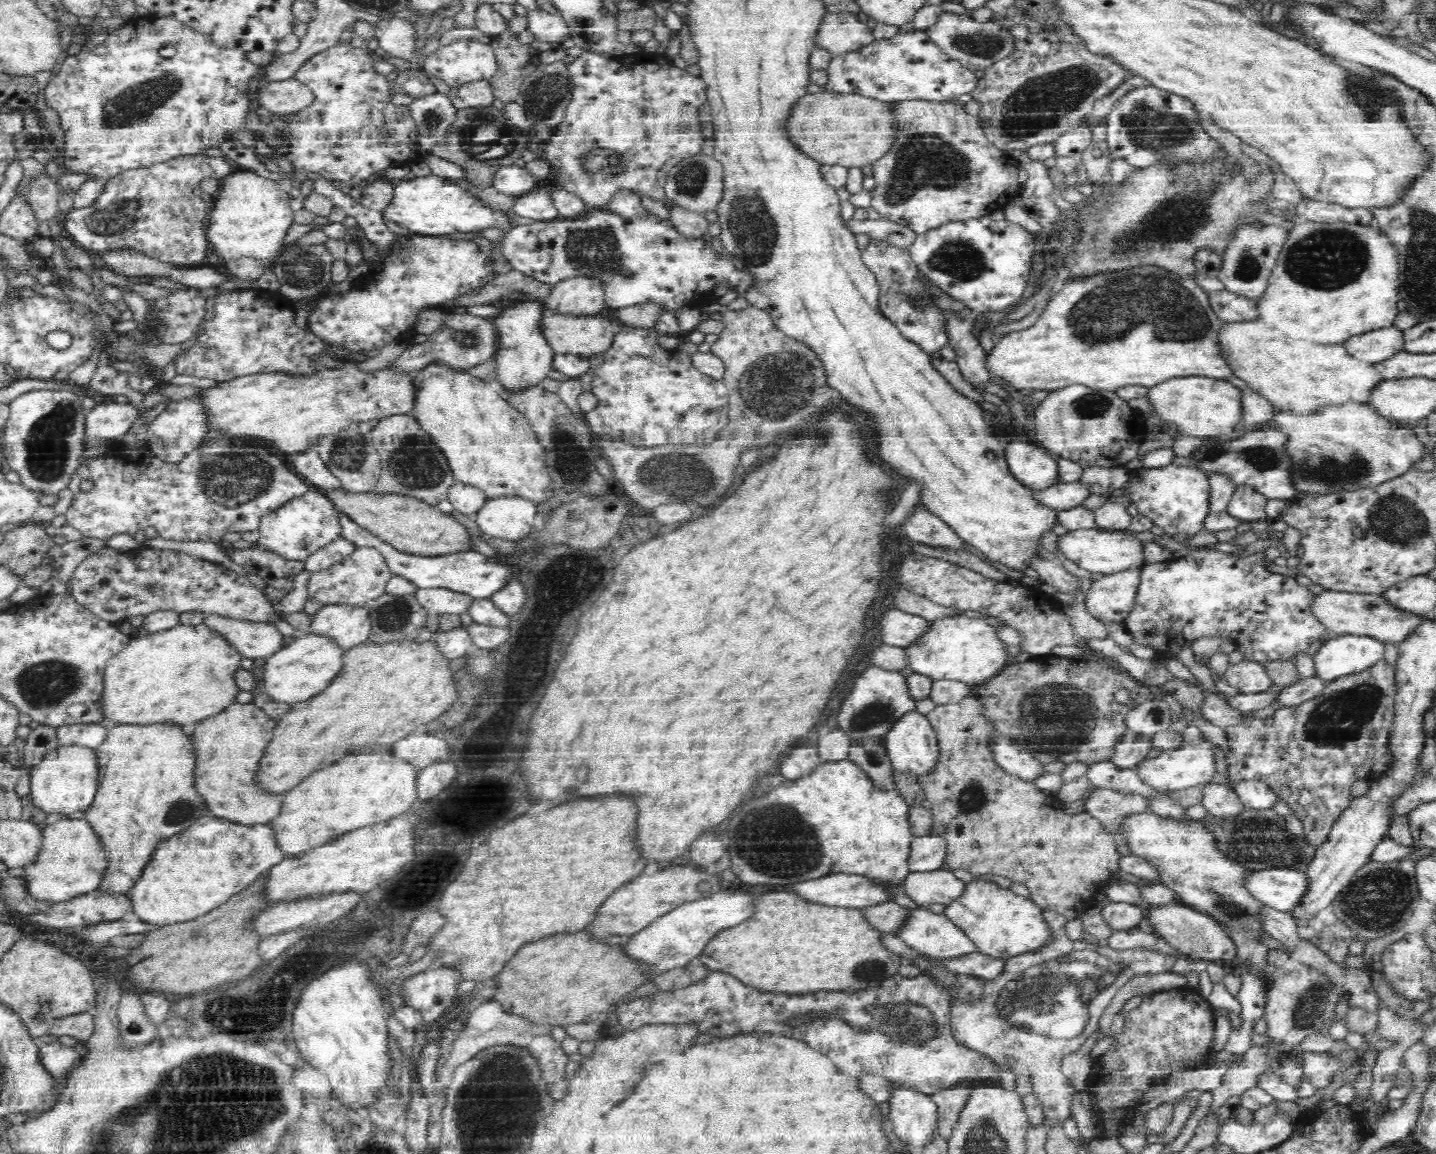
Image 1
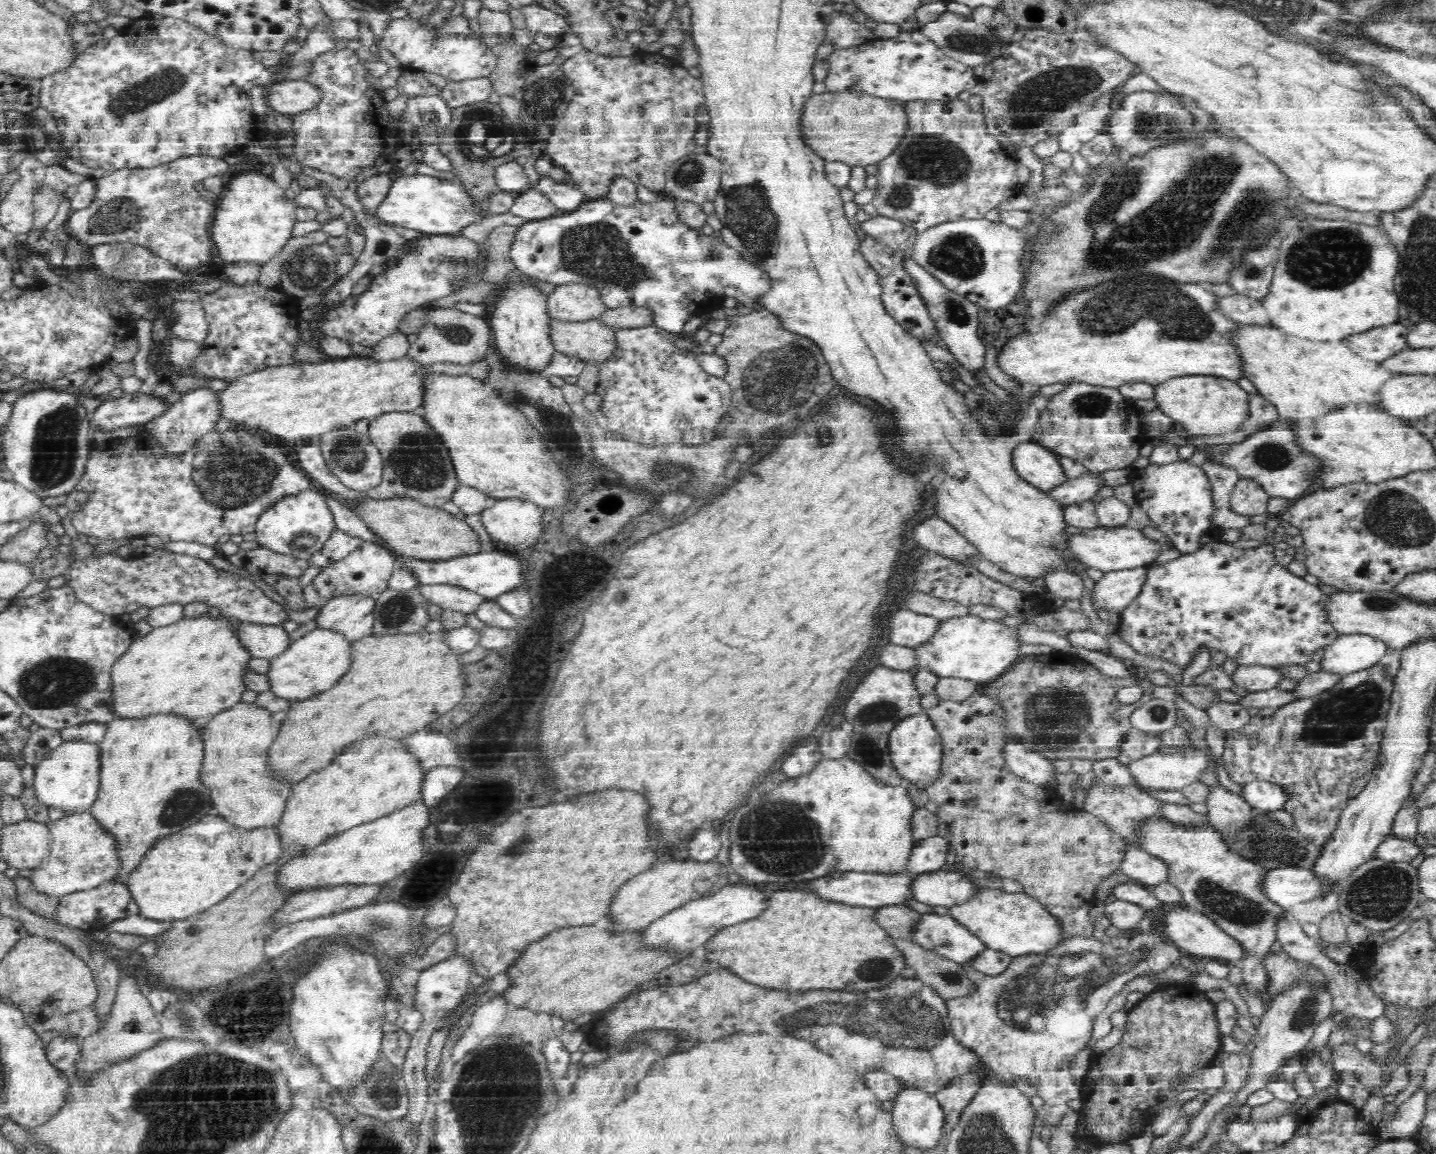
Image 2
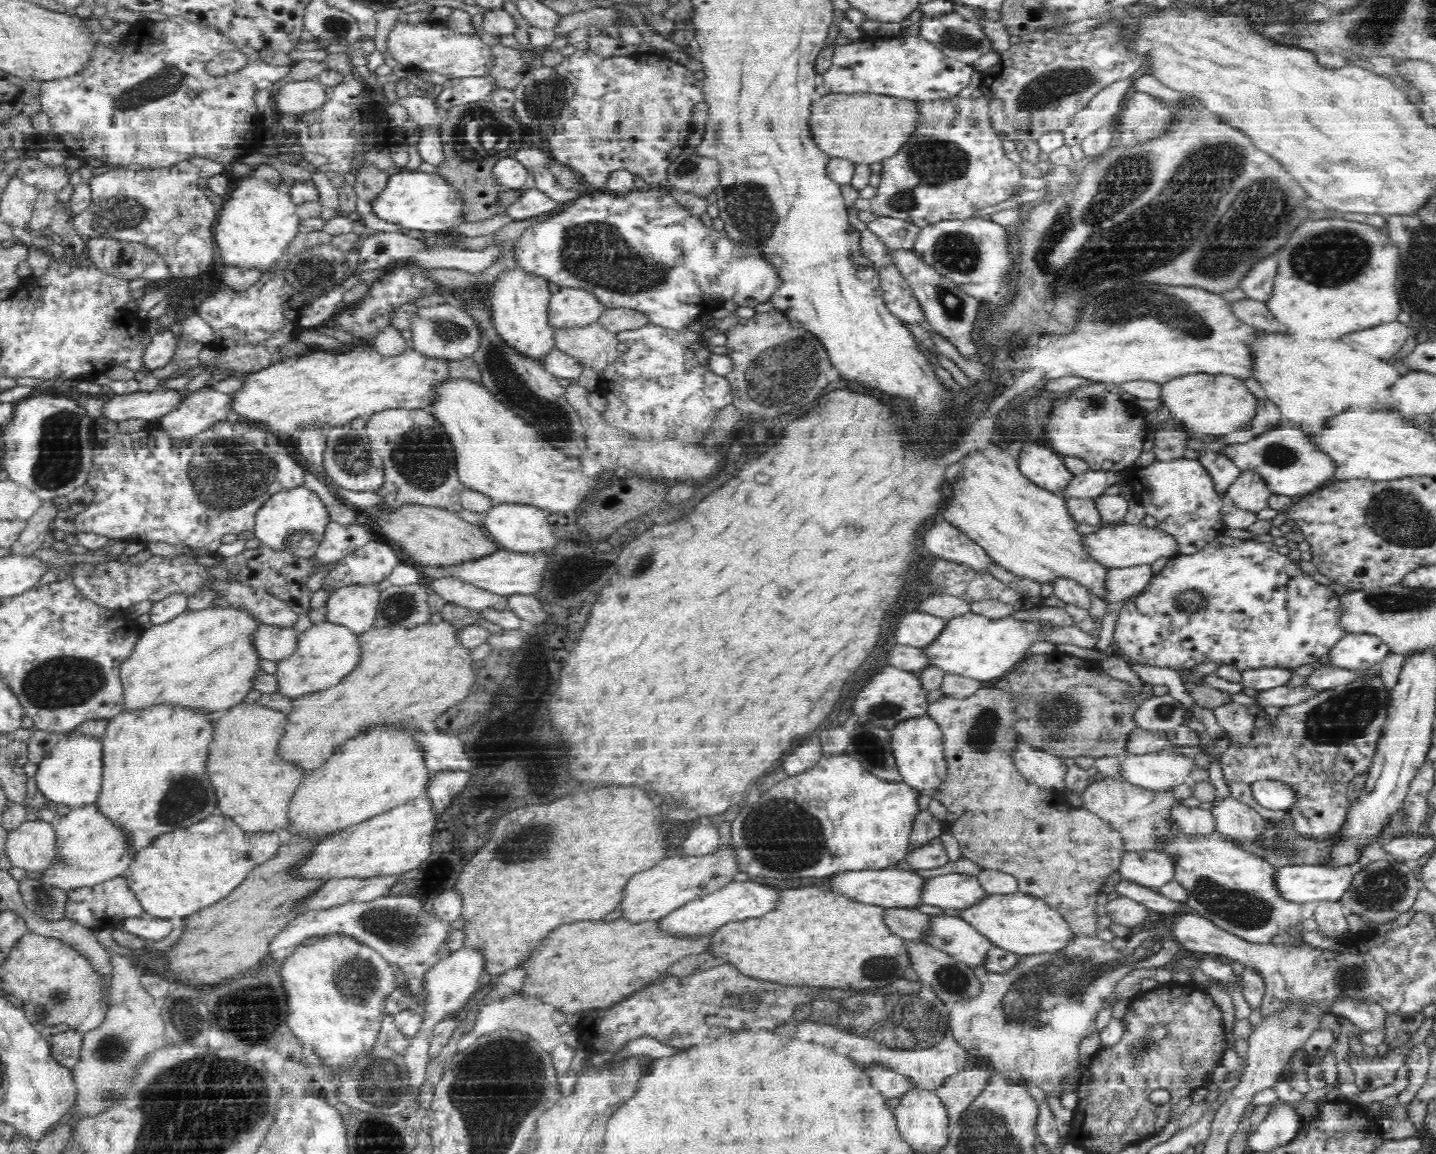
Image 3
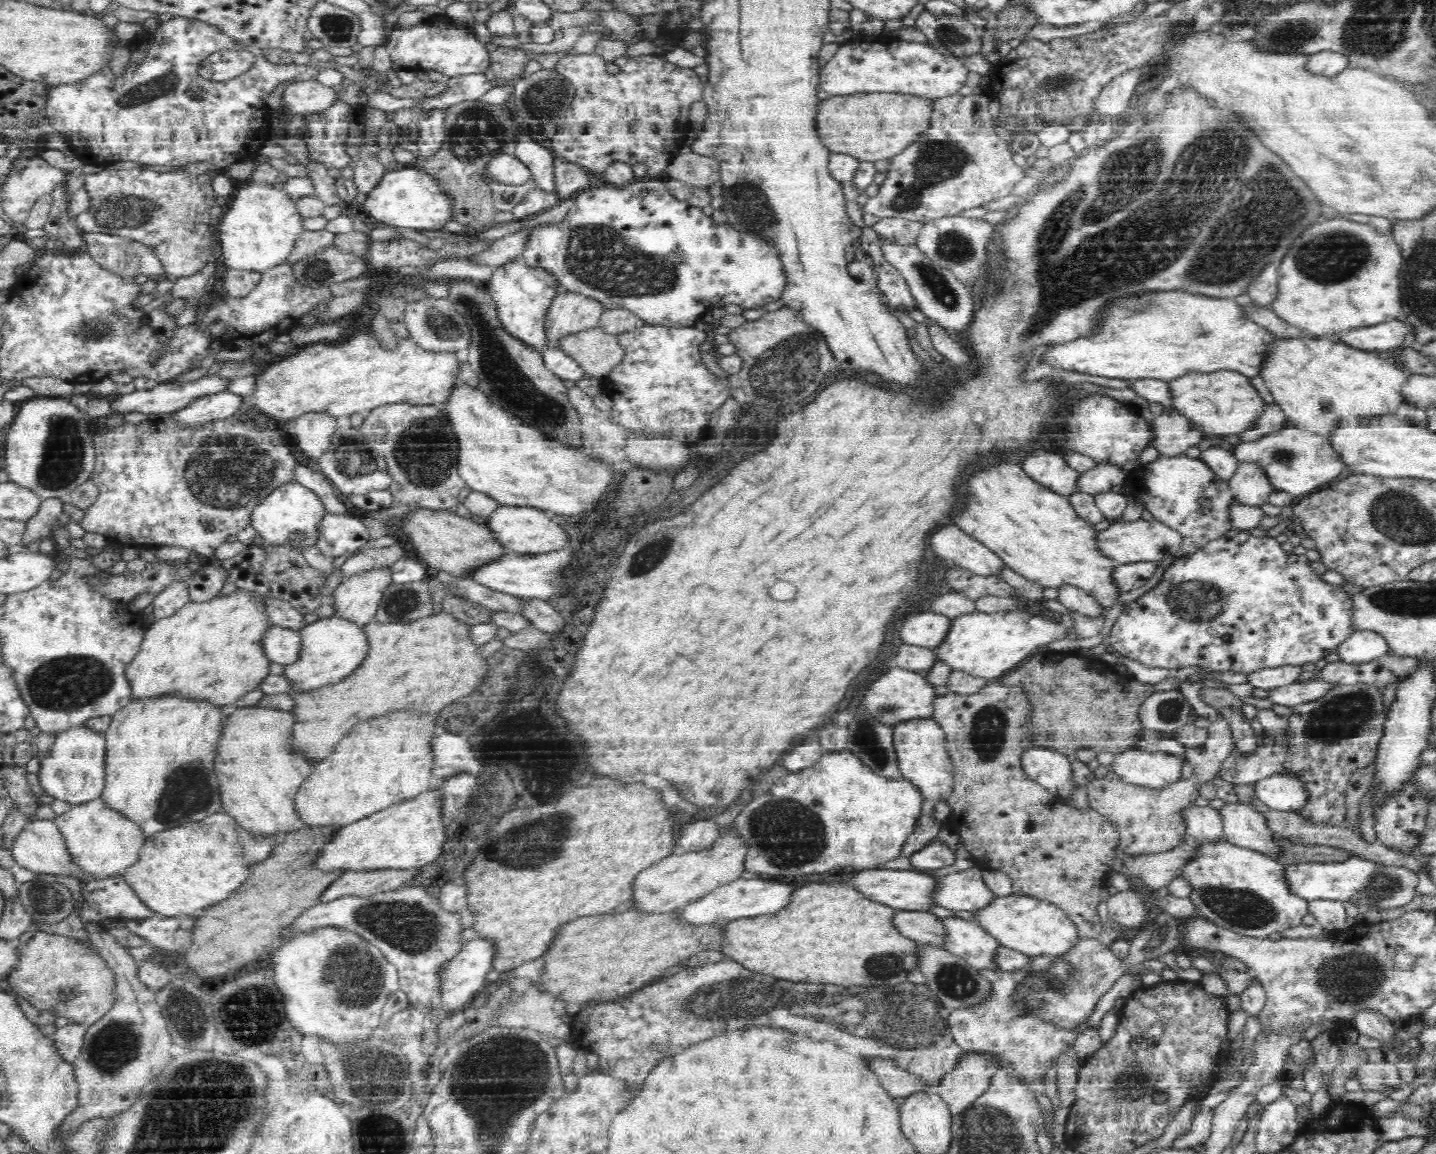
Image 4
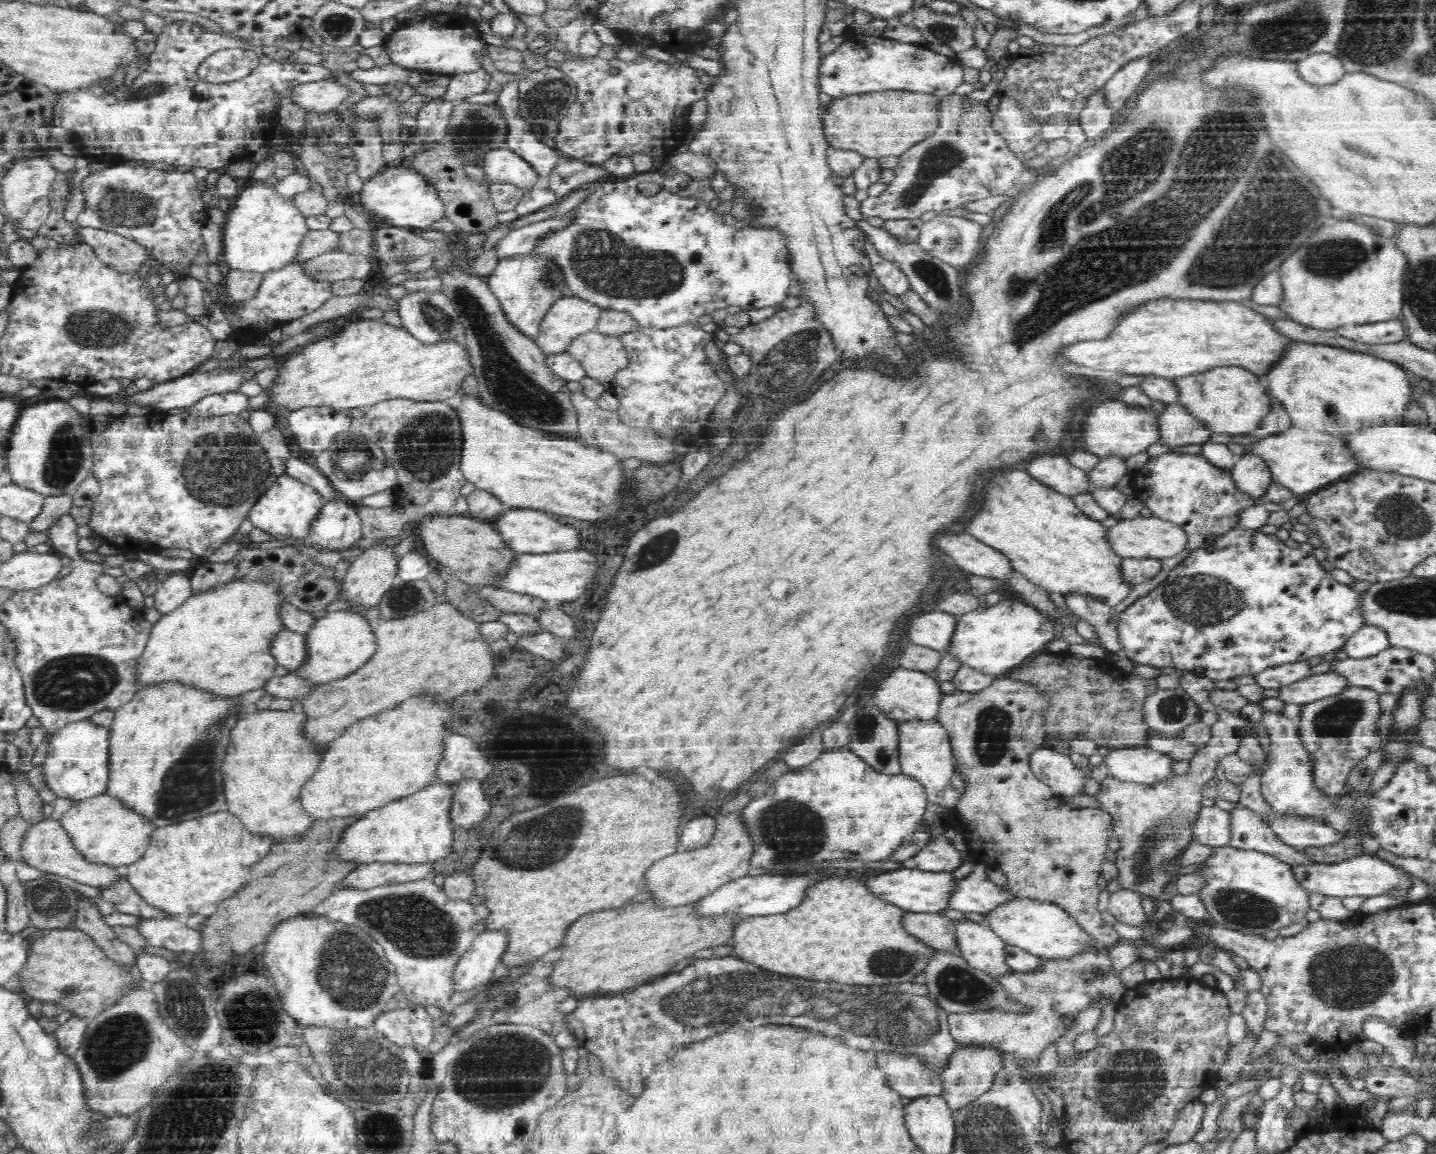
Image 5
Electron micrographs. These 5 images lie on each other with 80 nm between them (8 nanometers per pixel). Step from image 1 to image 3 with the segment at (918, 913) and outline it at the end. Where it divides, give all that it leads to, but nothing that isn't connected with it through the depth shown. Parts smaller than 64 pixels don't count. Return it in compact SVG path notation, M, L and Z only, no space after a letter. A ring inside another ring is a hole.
M944 914L933 917L933 933L927 942L972 968L984 967L988 953L995 945L961 916Z

